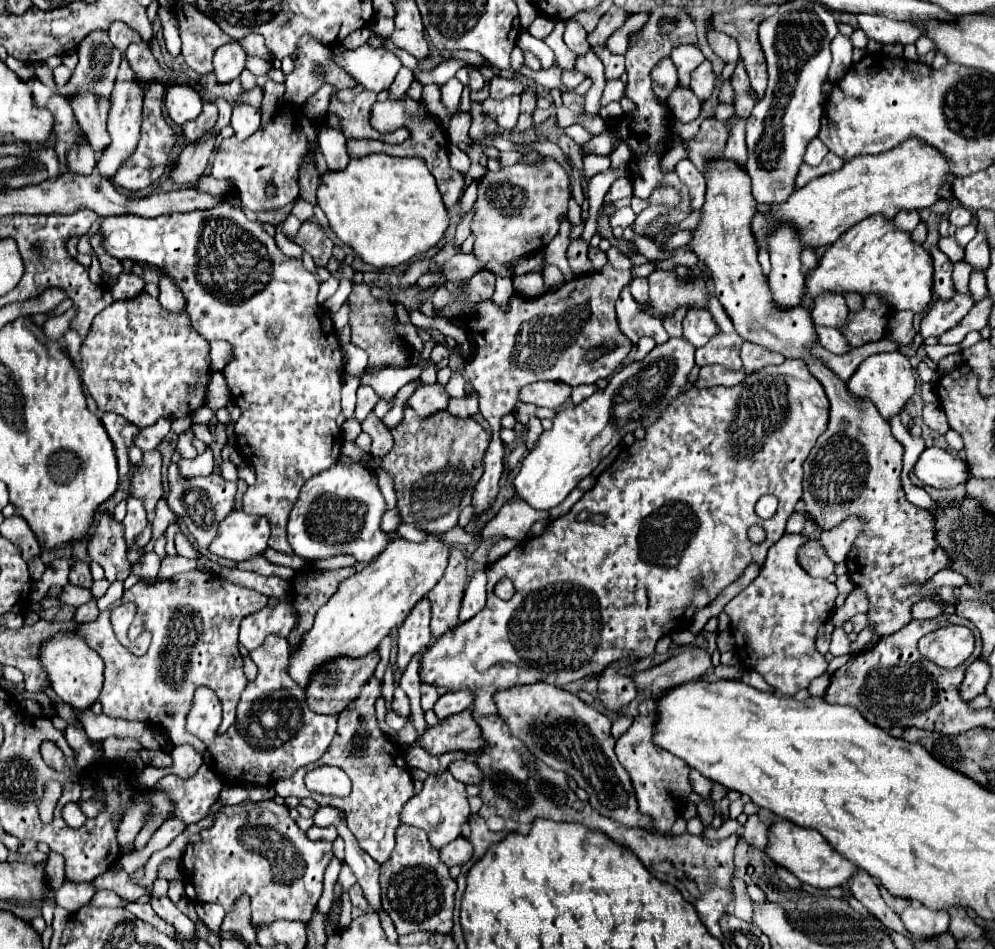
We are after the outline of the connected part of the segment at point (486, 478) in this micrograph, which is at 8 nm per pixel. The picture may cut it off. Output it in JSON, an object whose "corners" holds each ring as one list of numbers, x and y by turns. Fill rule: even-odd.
{"corners":[[606,265,590,275,566,281,562,287,536,297,524,299,512,295,508,307,500,307,490,299,480,299,476,303,468,301,464,293,462,299,450,301,444,309,434,309,428,297,420,303,420,313,426,317,462,319,472,333,472,359,466,361,466,377,480,393,482,417,492,427,492,441,484,457,484,475,476,485,474,505,476,511,484,511,498,493,498,481,504,471,504,443,500,439,500,421,504,415,512,413,518,403,518,393,522,387,534,381,562,381,566,385,596,383,614,373,614,369,632,351,632,341,618,329,614,303,620,291,630,283,630,271,618,271],[528,349,528,357,522,359,520,351],[604,349,598,359,586,359,588,351]]}

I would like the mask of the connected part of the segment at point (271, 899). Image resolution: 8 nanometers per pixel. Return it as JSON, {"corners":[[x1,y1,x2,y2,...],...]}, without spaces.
{"corners":[[244,801,240,805,220,809,218,803,212,805,210,813,216,813,216,821,210,829,202,831,200,843,190,843,182,855,184,869,184,885,186,895,192,901,218,903,228,913,234,911,236,901,242,895,250,897,252,911,252,927,270,925,276,919,288,921,308,921,312,911,322,895,322,879,324,871,330,865,334,851,332,843,326,841,310,841,306,833,288,817,288,809,284,805,276,805,274,801]]}

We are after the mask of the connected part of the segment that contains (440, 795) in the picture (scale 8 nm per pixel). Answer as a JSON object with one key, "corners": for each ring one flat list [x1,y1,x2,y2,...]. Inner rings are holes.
{"corners":[[448,771,442,775,430,775,424,781,424,789,416,797,412,797,400,811,400,823,412,823,424,829,428,833,430,845,436,849,442,849,442,845,460,837,460,825,466,823,468,817,470,817,470,807,464,783,456,781]]}

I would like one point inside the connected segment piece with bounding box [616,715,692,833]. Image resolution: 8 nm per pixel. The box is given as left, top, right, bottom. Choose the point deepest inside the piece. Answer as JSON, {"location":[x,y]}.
{"location":[661,780]}

